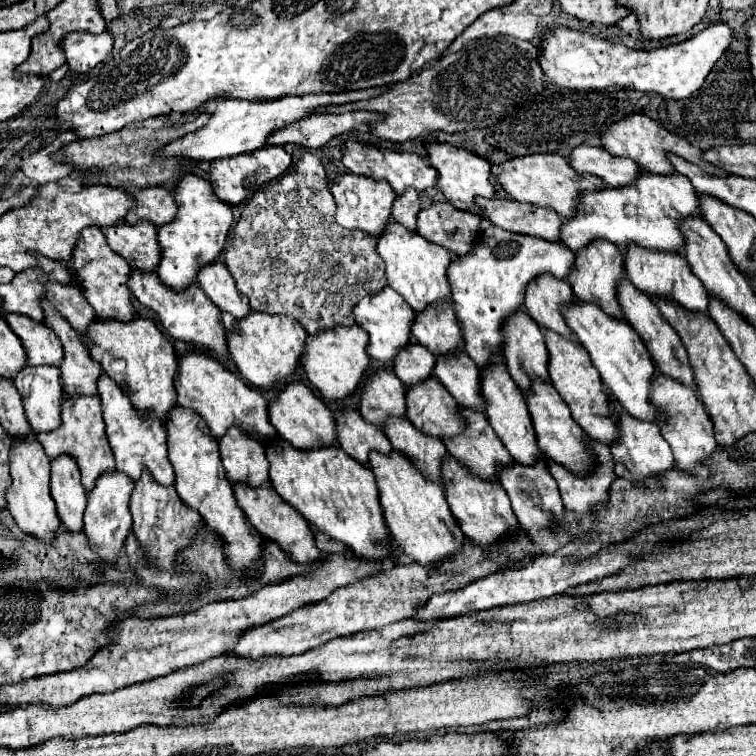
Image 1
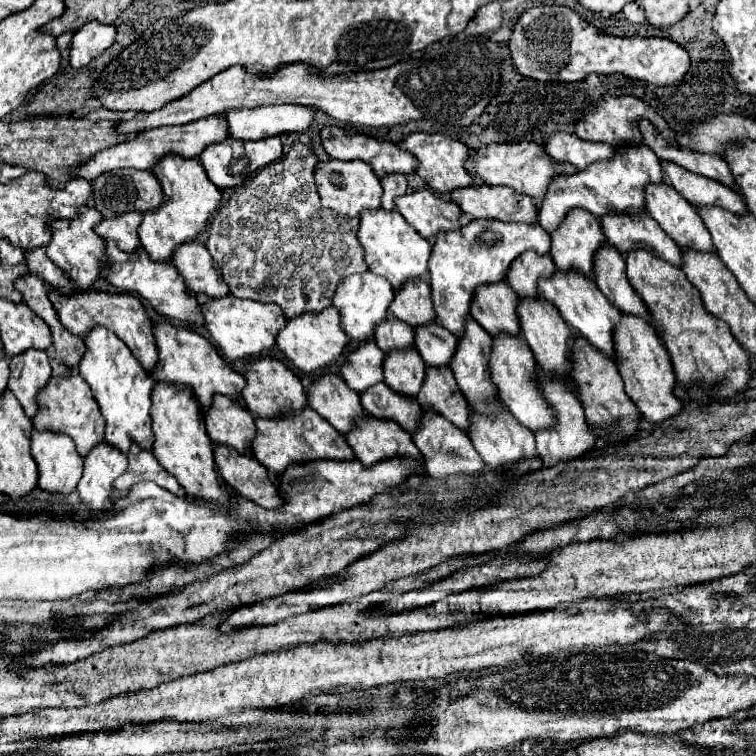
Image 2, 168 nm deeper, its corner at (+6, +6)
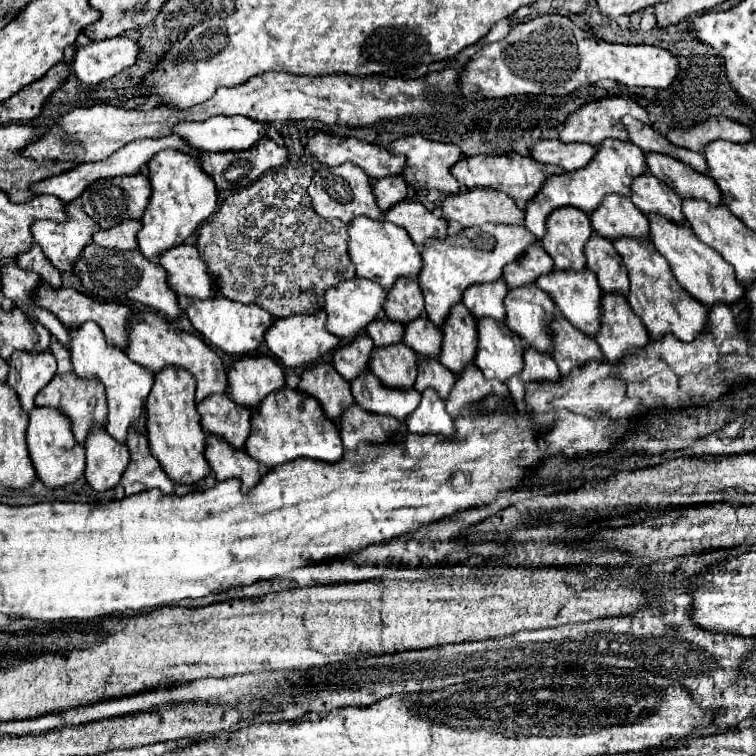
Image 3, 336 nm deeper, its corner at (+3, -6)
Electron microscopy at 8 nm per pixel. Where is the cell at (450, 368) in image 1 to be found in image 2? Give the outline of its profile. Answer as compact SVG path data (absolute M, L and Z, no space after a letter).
M431 322L415 330L415 348L427 366L447 366L457 348L457 336L447 332L441 324Z

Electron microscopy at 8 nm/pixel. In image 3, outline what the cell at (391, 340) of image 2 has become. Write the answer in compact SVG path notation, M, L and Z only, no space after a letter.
M374 320L370 326L366 326L366 334L374 340L376 348L400 344L404 336L404 326L392 320Z

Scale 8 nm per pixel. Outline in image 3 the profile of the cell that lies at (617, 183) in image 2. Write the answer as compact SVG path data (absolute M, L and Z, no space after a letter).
M606 140L606 144L602 144L602 148L598 148L594 160L586 168L580 168L578 172L566 172L560 176L552 176L540 188L538 196L528 202L524 226L530 232L534 232L534 236L538 236L538 240L542 240L546 234L546 220L554 210L558 210L562 206L574 206L574 208L584 210L586 214L592 214L608 194L630 196L632 180L642 176L644 172L646 172L646 156L644 156L642 148L638 148L632 142Z

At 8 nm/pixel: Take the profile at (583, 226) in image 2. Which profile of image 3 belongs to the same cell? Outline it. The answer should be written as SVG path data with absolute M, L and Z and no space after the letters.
M560 208L546 220L546 236L540 240L542 248L552 256L556 270L580 272L586 268L584 246L592 236L590 216L578 208Z

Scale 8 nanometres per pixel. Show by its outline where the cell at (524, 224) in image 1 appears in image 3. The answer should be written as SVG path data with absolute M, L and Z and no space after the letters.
M466 190L460 194L446 196L442 202L442 216L446 220L460 222L462 228L480 226L486 222L492 224L522 224L524 210L500 190Z

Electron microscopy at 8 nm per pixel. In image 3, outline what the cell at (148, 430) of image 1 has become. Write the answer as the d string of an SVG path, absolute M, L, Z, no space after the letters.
M86 322L82 328L74 330L70 340L70 358L74 372L84 380L98 380L106 388L106 402L108 402L108 434L126 444L126 436L132 430L146 434L146 398L154 386L154 376L144 368L138 368L122 350L110 346L104 338L104 332L94 322Z

